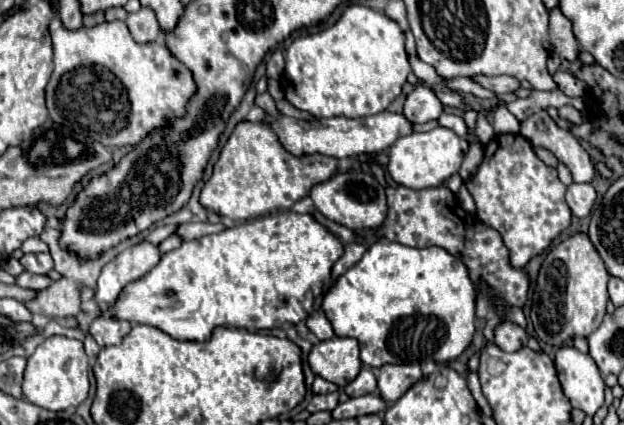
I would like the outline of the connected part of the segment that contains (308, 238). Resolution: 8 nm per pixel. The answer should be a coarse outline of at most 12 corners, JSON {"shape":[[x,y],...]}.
{"shape":[[313,214],[183,242],[113,318],[209,340],[299,324],[343,242]]}

